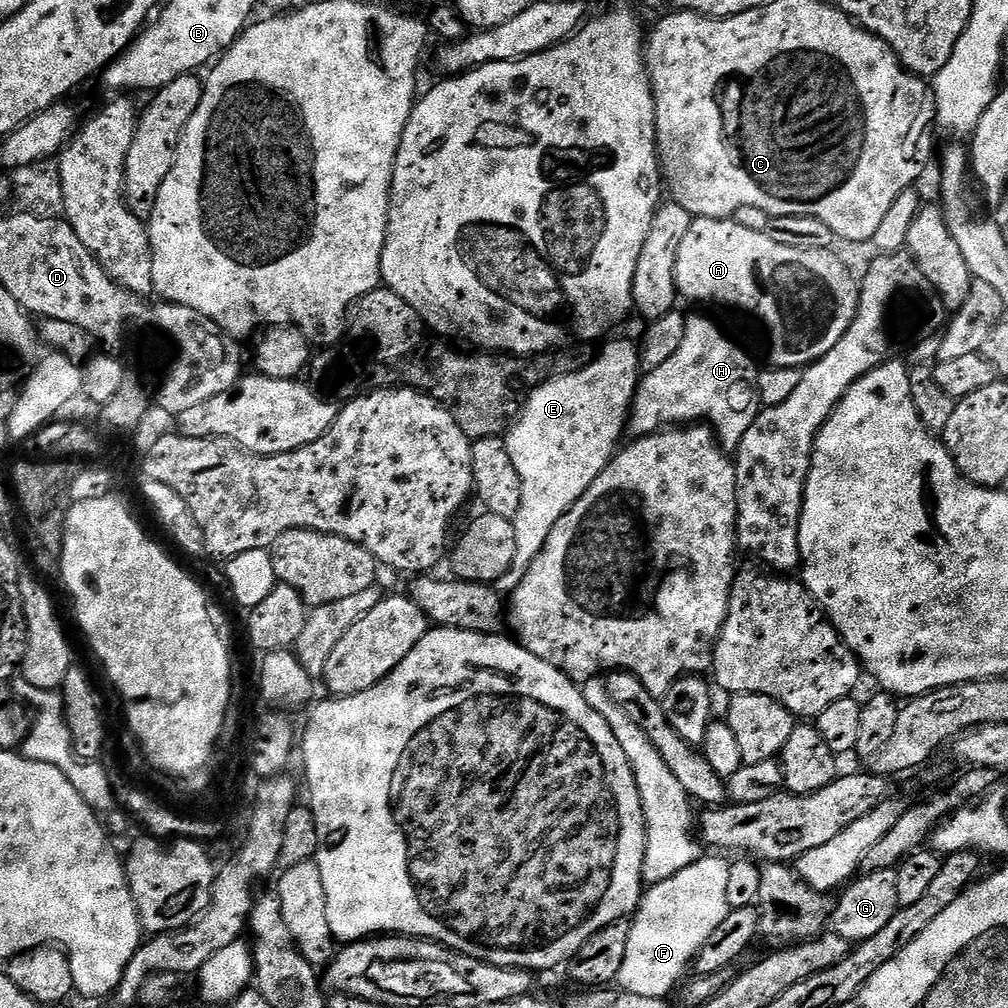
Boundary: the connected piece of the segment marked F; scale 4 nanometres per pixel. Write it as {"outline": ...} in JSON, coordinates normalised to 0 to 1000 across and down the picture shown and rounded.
{"outline":[[[706,847],[710,849],[695,848],[685,859],[681,859],[681,863],[673,863],[673,867],[669,867],[669,871],[661,871],[661,875],[653,875],[646,878],[635,891],[635,899],[631,902],[626,910],[625,931],[621,934],[621,951],[617,953],[617,962],[613,962],[610,975],[613,977],[614,983],[624,984],[625,986],[633,986],[637,990],[663,990],[666,984],[670,982],[671,975],[673,977],[680,971],[679,963],[684,963],[685,957],[689,953],[690,948],[696,942],[696,938],[700,938],[700,934],[704,932],[704,927],[708,927],[708,923],[712,923],[712,919],[716,919],[716,915],[720,915],[724,904],[724,890],[720,887],[720,874],[724,871],[724,856],[721,852],[717,853],[717,848]]]}

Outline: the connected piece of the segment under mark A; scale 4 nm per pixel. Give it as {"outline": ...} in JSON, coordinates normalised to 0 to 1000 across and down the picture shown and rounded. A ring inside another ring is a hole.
{"outline":[[[690,216],[677,236],[671,248],[671,259],[667,275],[670,278],[672,291],[683,298],[707,298],[710,302],[723,302],[726,306],[735,306],[738,310],[743,310],[746,313],[751,313],[758,320],[758,325],[762,328],[762,345],[766,348],[765,360],[771,365],[797,366],[799,363],[808,360],[821,346],[822,338],[817,337],[817,332],[821,329],[821,320],[825,317],[825,309],[829,306],[829,286],[828,284],[837,278],[837,262],[828,254],[828,249],[820,246],[809,246],[808,248],[792,248],[788,244],[775,244],[773,240],[768,240],[761,230],[752,228],[740,228],[740,224],[732,224],[729,217],[709,218],[708,216]]]}

